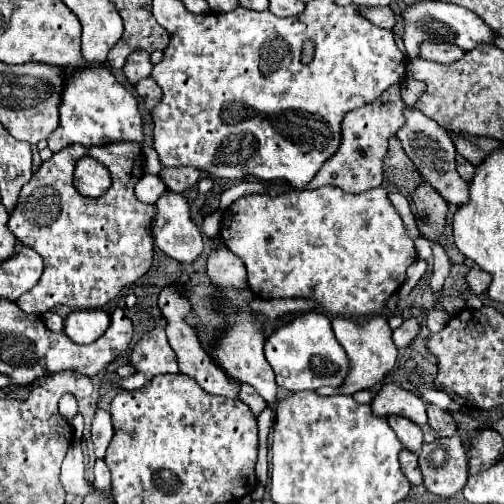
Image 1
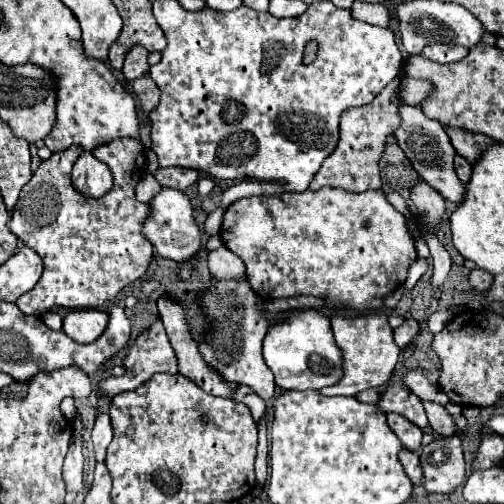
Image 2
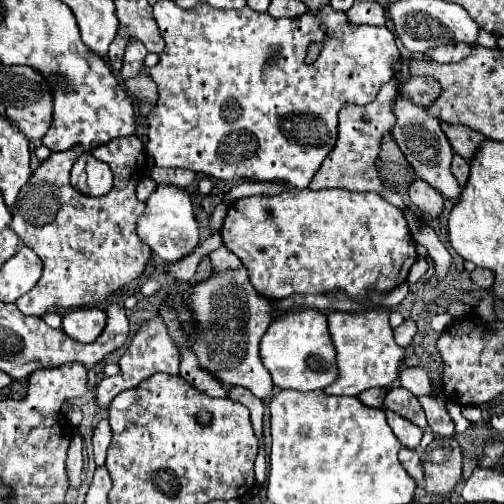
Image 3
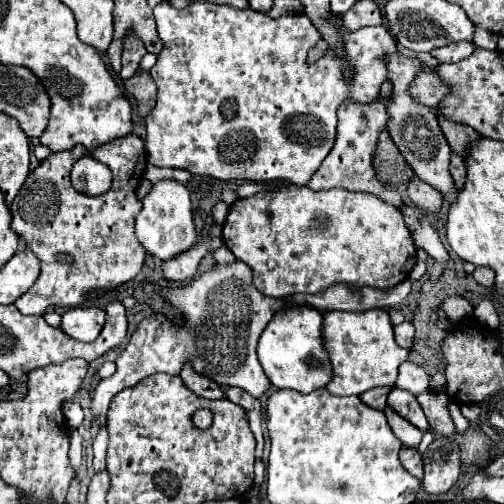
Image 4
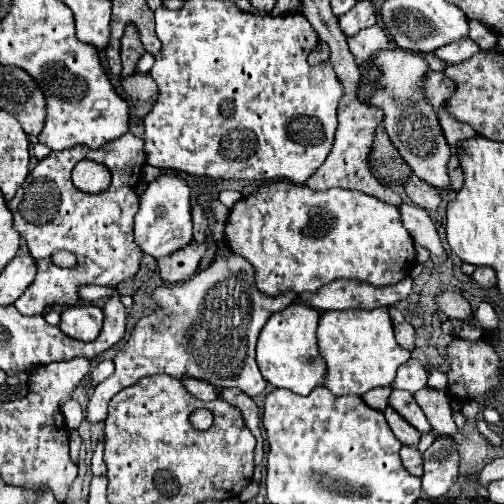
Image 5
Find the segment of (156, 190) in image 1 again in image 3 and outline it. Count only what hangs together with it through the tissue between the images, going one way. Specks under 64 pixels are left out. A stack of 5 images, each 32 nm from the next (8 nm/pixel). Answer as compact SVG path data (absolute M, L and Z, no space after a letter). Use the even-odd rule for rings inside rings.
M152 178L140 180L140 184L138 184L138 188L136 188L136 196L138 196L138 200L140 200L140 202L146 202L148 196L152 196L152 194L156 192L156 188L158 188L158 184L156 184Z

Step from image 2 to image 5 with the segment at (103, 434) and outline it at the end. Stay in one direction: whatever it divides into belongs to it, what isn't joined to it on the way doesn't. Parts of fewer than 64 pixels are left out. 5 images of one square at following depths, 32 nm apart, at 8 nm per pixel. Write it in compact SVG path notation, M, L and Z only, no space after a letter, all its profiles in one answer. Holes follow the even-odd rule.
M100 436L100 440L94 446L94 456L92 456L92 472L94 476L104 474L106 472L106 464L104 464L104 436Z

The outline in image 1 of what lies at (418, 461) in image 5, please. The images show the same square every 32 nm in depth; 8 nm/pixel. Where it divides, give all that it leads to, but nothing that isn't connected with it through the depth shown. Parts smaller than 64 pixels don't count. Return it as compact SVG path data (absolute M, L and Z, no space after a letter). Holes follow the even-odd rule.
M402 450L400 452L400 470L402 474L408 478L408 482L412 486L420 486L422 484L422 472L418 468L418 456L408 452L408 450Z

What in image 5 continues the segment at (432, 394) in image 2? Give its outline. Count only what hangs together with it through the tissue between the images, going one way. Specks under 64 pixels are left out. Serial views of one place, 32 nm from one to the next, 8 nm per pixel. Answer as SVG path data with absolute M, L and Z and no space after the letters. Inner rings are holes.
M410 358L406 364L402 364L402 366L398 368L398 376L396 376L392 388L408 390L408 392L414 394L416 390L428 386L428 384L426 384L426 380L428 380L426 374L428 374L428 372L424 370L424 366L422 366L418 360Z

